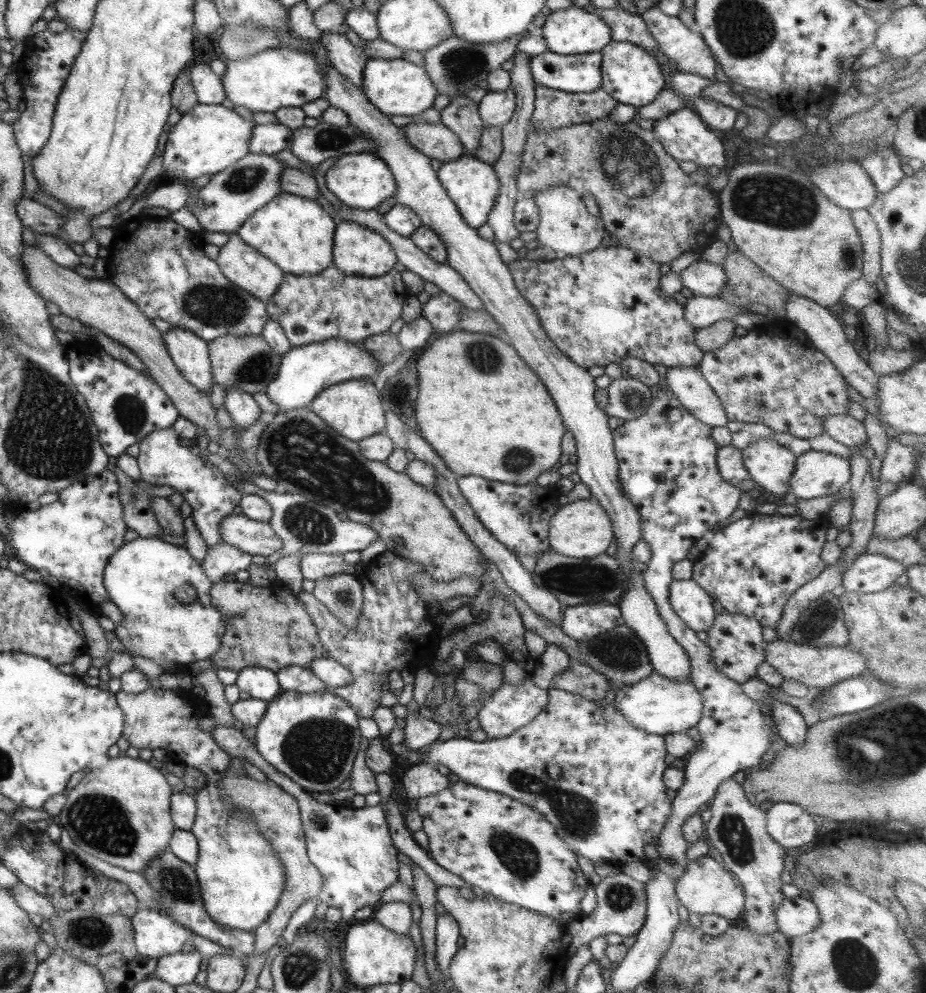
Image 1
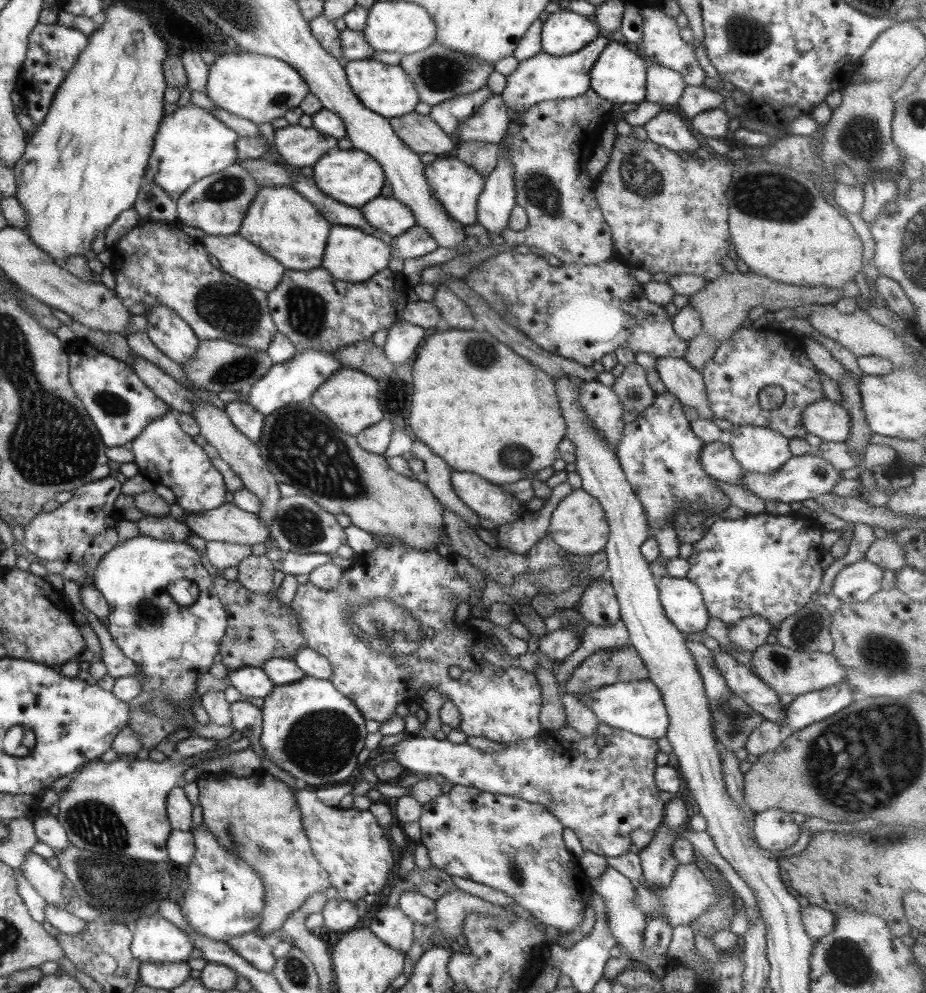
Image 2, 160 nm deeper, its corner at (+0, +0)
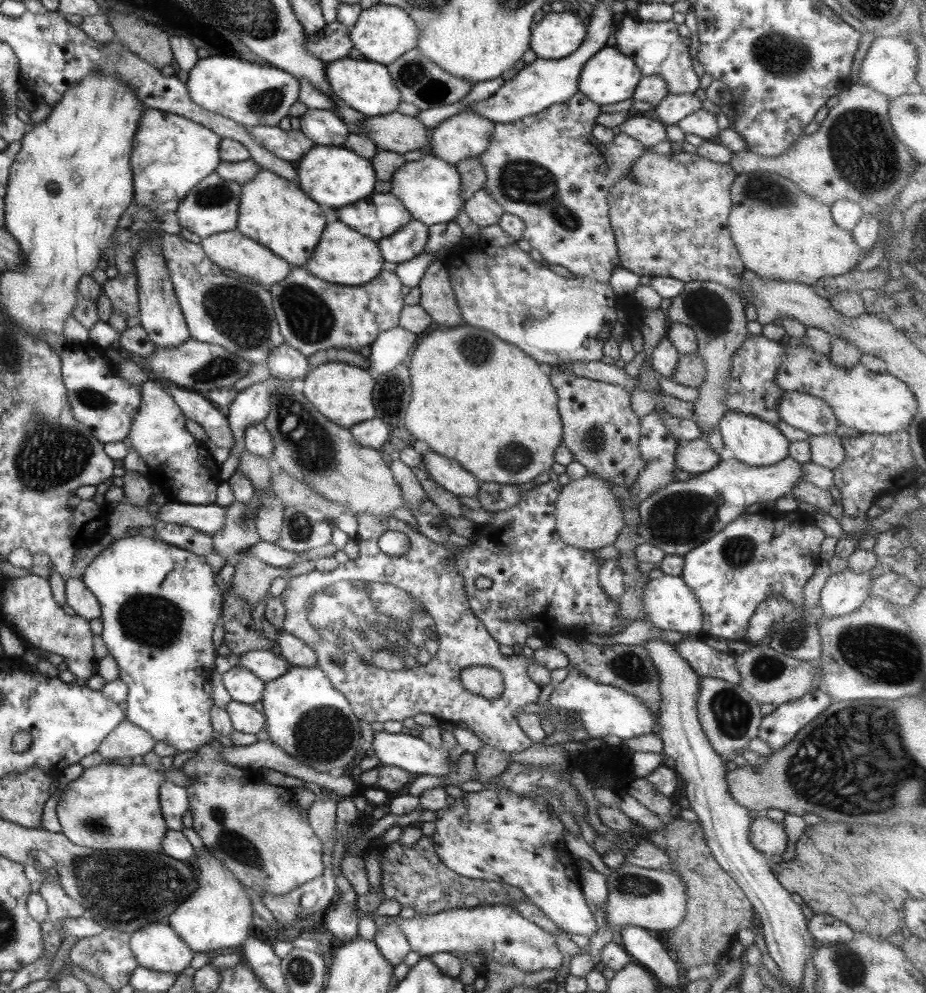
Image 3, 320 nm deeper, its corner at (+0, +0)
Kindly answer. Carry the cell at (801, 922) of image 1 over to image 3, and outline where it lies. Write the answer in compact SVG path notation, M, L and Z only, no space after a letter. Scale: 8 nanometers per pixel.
M814 914L807 920L806 925L812 938L817 940L820 945L848 942L848 940L852 940L855 933L847 924L837 920L832 914Z

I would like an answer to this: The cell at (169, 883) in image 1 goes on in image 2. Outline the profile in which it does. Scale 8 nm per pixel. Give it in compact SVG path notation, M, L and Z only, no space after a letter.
M255 931L234 936L226 942L245 962L255 967L259 972L273 974L275 959L271 955L271 947L264 941L263 936Z

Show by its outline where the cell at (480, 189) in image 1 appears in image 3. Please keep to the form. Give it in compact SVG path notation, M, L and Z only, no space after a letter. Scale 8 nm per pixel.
M423 153L418 160L405 161L390 176L390 183L388 193L401 202L412 219L421 221L423 226L452 221L463 207L462 198L458 195L459 177L456 168L430 154Z

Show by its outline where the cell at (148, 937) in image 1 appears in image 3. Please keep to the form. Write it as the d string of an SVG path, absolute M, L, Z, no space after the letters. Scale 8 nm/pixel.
M153 922L129 935L129 948L137 967L178 975L191 962L193 952L168 924Z

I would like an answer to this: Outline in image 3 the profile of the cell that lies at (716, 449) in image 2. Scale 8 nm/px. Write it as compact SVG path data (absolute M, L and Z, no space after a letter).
M703 438L679 442L675 447L674 466L689 474L701 474L714 467L724 455L717 454Z

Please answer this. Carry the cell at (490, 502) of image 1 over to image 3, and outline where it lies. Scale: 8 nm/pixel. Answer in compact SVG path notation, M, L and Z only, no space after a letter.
M425 450L421 454L421 460L425 473L443 490L451 492L456 497L474 496L478 489L478 480L461 468L456 460L443 458L431 450Z

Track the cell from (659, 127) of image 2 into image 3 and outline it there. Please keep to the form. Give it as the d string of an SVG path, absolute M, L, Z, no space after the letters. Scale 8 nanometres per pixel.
M629 116L619 125L620 134L638 140L644 147L652 147L665 138L665 125L644 116Z

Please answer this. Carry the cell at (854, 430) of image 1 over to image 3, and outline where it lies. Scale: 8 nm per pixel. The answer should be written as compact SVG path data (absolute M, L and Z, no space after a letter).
M778 392L777 416L781 422L813 436L831 433L838 425L831 409L820 399L807 393Z

